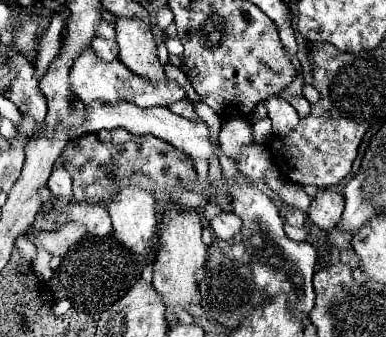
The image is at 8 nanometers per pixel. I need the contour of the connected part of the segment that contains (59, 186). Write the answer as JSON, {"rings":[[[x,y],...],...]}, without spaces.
{"rings":[[[55,166],[49,180],[47,180],[47,188],[61,198],[69,198],[71,196],[71,176],[63,166]]]}

